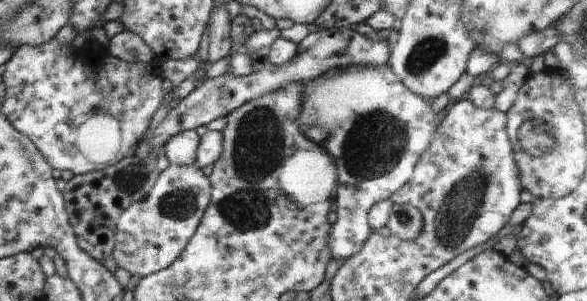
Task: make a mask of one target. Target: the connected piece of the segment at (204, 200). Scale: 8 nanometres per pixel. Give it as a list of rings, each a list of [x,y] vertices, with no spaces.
[[[197,164],[167,167],[157,176],[148,195],[126,207],[119,216],[112,251],[117,267],[139,279],[169,267],[197,231],[211,201],[211,190],[208,176]]]

